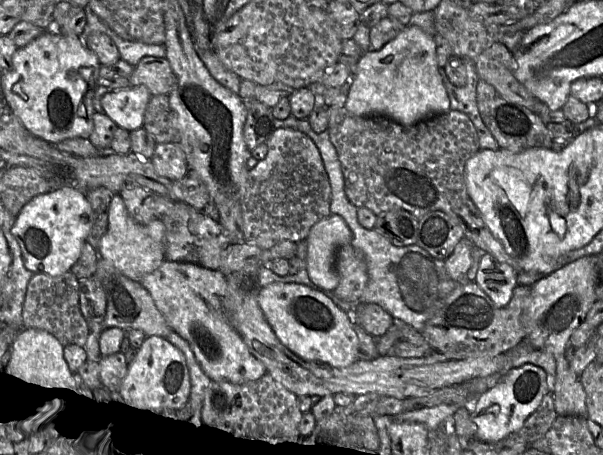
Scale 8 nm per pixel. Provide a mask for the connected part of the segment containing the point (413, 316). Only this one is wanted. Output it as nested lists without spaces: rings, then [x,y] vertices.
[[[292,115],[282,119],[282,122],[284,127],[305,133],[320,152],[331,187],[330,212],[345,220],[352,232],[351,244],[363,253],[366,261],[368,282],[361,296],[361,302],[375,303],[387,310],[394,319],[400,319],[421,331],[426,322],[442,307],[449,294],[463,281],[451,279],[445,269],[445,260],[432,257],[419,245],[399,247],[375,229],[362,227],[357,218],[358,208],[346,195],[341,162],[330,141],[329,131],[316,133],[307,119],[297,119]]]

